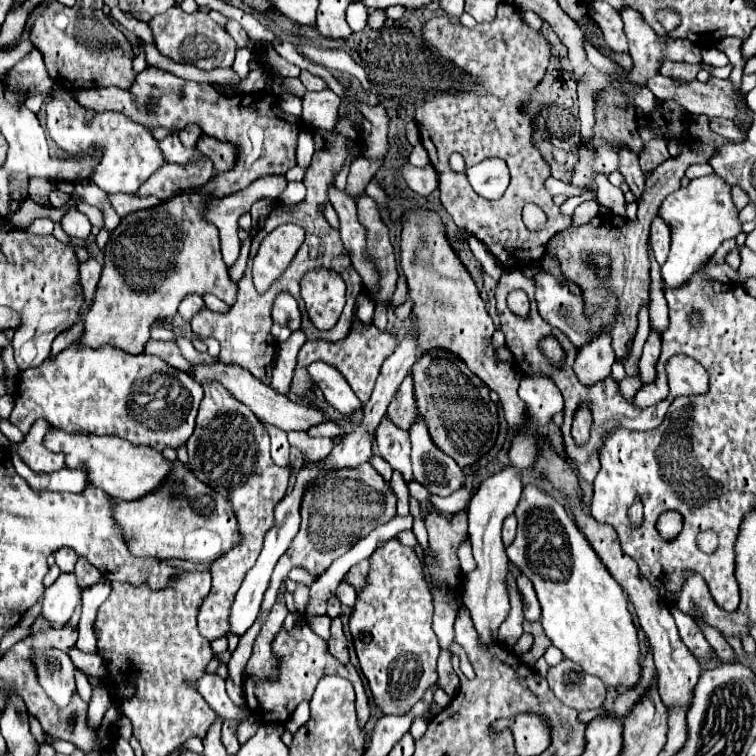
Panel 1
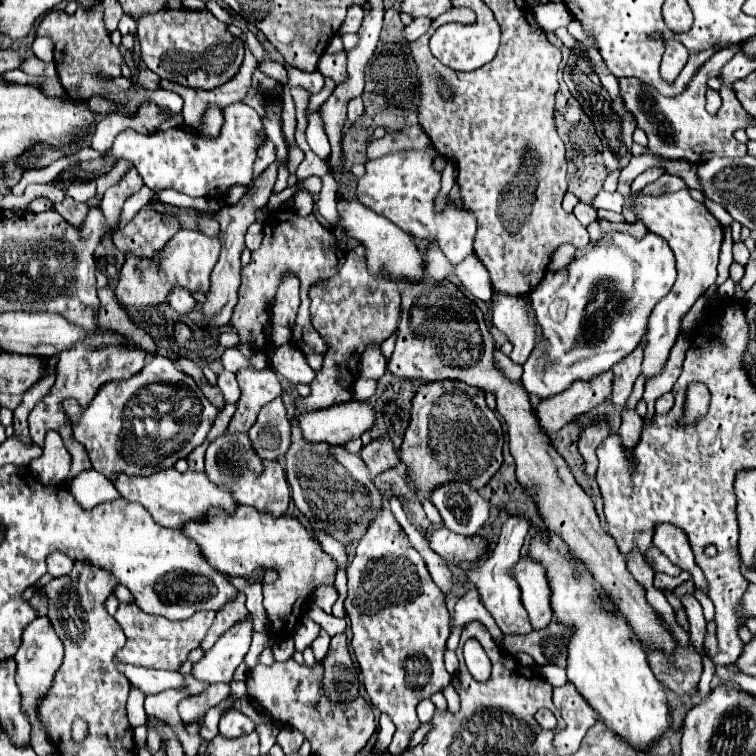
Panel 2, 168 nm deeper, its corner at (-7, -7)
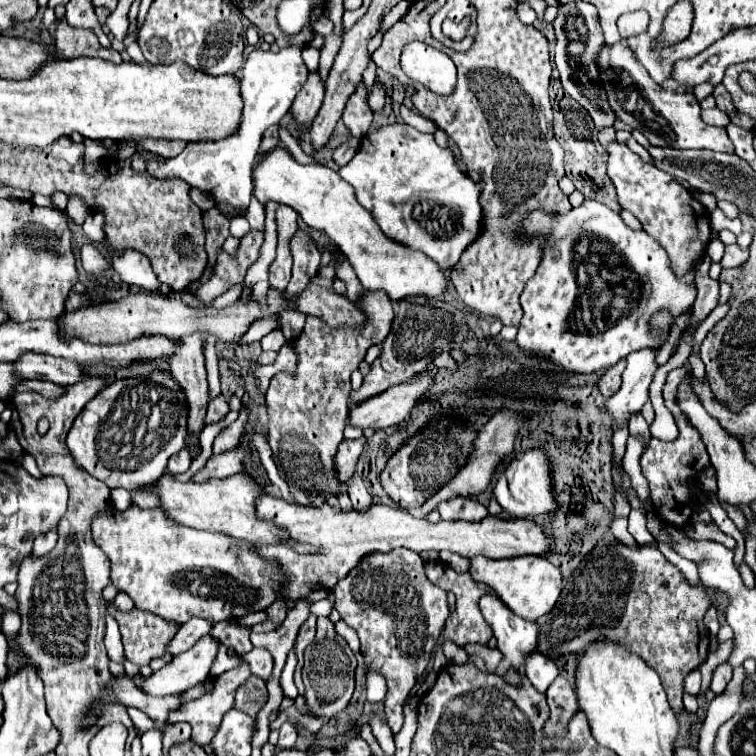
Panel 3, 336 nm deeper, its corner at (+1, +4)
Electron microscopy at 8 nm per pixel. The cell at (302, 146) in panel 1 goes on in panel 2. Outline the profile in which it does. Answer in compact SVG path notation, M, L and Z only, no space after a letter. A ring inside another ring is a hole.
M315 108L309 114L309 126L307 126L307 142L311 146L311 150L319 156L319 158L327 158L331 154L331 146L329 146L329 138L325 134L323 128L323 118L319 116L319 108Z

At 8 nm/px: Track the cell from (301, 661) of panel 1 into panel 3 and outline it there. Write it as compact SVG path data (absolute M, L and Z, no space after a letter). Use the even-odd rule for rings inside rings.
M243 661L239 667L219 675L215 679L213 691L205 693L199 699L185 703L179 711L169 713L167 719L171 723L177 723L177 721L191 723L191 727L193 727L191 741L207 747L219 729L221 717L233 707L235 689L239 685L243 685L249 677L253 677L251 667L247 661Z

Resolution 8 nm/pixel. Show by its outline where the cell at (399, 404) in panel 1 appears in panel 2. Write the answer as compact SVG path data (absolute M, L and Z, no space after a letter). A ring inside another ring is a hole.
M389 438L371 440L371 444L361 448L359 456L367 464L371 478L375 478L377 474L381 474L381 472L385 472L389 468L399 466L399 454L393 448L393 442Z

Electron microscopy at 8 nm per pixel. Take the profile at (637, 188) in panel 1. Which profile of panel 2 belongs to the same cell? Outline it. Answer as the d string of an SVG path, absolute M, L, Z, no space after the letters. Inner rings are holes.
M587 42L575 44L567 66L563 70L563 80L569 86L569 92L577 98L583 112L591 118L601 142L603 142L603 158L607 164L607 170L613 172L617 168L625 168L631 160L631 144L633 144L633 130L635 120L633 116L623 108L623 100L619 96L619 84L617 76L609 72L609 68L603 64L603 58L599 56L599 50Z

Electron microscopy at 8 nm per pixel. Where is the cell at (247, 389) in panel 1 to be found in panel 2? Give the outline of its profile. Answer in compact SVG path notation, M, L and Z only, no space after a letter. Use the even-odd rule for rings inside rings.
M365 402L335 404L325 410L307 412L301 416L303 438L307 442L325 442L331 446L343 446L353 438L359 438L373 428L377 410Z

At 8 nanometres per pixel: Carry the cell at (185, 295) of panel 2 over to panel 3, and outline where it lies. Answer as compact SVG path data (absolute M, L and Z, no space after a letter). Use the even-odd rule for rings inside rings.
M125 251L121 257L111 253L111 259L113 259L111 265L113 265L113 269L117 269L123 283L139 285L147 291L159 291L161 281L153 273L153 267L147 261L147 257L143 257L137 251Z

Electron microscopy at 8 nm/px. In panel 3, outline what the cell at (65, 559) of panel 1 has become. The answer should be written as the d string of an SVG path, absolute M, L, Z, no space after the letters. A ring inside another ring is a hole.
M49 531L43 537L37 537L35 545L33 545L33 555L35 557L47 555L55 547L55 543L57 543L57 531Z

